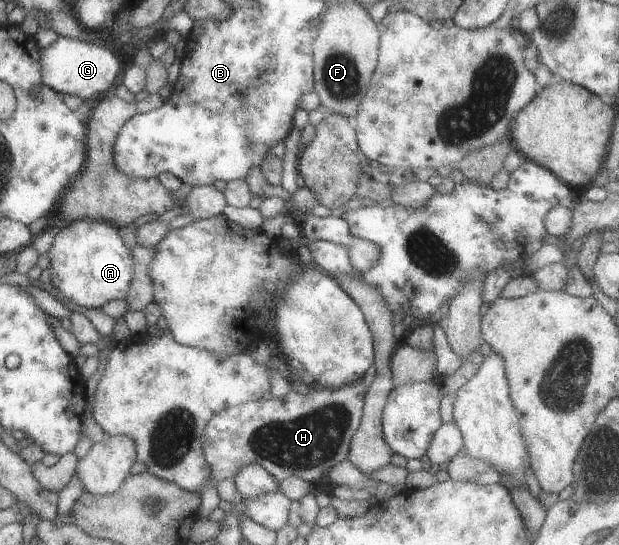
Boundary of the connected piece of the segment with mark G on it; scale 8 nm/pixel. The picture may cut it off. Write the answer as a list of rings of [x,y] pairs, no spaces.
[[[60,36],[51,46],[41,50],[41,66],[41,80],[46,87],[62,95],[76,96],[82,101],[105,93],[120,74],[120,62],[104,45]]]

